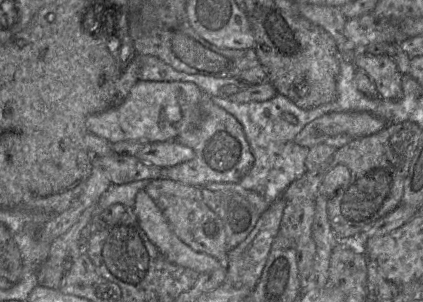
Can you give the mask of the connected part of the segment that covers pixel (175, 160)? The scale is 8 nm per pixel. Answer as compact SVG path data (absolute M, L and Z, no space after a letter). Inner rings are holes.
M168 140L146 143L142 154L135 157L160 168L167 168L192 160L195 152L176 140Z

